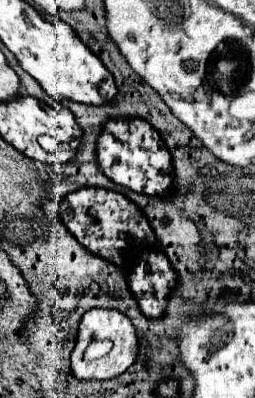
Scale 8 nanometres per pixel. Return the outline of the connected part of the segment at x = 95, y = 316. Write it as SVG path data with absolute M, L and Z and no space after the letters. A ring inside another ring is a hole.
M95 308L83 314L81 322L79 322L79 330L77 330L77 338L75 338L75 348L71 352L71 372L75 378L79 380L109 380L115 378L119 374L123 374L137 358L137 334L133 324L129 322L129 318L125 318L125 314L121 314L119 310L111 310L111 308ZM103 340L111 340L111 350L97 358L97 360L85 360L85 352L91 346L91 342L103 342Z

